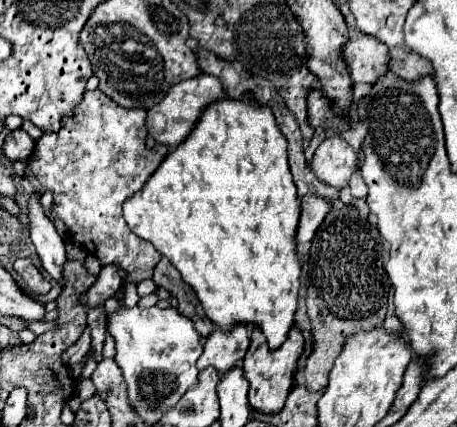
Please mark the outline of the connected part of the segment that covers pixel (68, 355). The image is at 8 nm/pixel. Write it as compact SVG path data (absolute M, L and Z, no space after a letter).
M86 327L84 333L80 335L80 339L62 353L62 363L64 363L64 365L74 365L74 363L82 361L82 357L90 351L90 341L92 341L92 337L90 337L90 327Z

